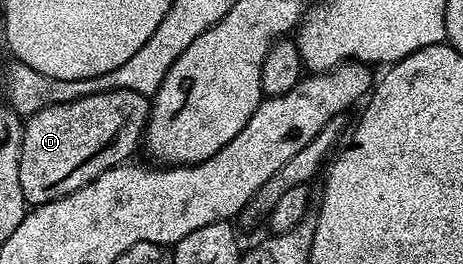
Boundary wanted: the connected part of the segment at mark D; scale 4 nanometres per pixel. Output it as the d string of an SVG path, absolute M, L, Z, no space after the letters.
M111 90L34 112L34 116L24 122L20 145L18 180L22 180L25 203L40 206L74 192L77 183L68 182L68 178L74 177L95 154L102 153L119 134L124 138L143 139L149 109L149 95L129 90Z

